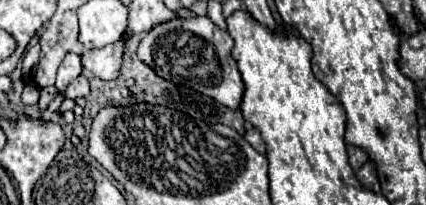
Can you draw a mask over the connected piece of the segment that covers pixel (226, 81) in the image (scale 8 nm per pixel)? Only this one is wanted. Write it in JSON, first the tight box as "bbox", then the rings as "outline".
{"bbox":[138,16,244,110],"outline":[[[208,16],[174,18],[154,26],[144,34],[138,46],[138,58],[152,68],[160,78],[174,84],[190,86],[192,90],[214,98],[216,102],[236,110],[242,100],[244,82],[230,56],[232,38],[226,30],[220,30]]]}

